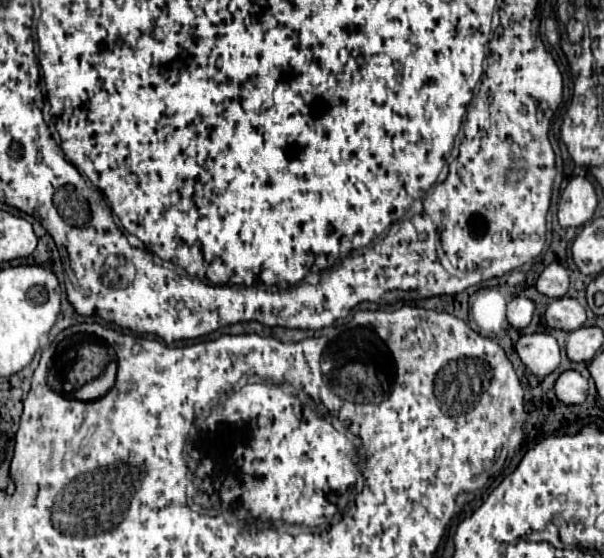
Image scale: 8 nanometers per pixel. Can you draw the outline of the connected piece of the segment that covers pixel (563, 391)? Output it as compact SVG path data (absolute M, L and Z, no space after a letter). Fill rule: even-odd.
M565 371L555 381L555 395L565 405L583 403L587 397L587 379L577 371Z

